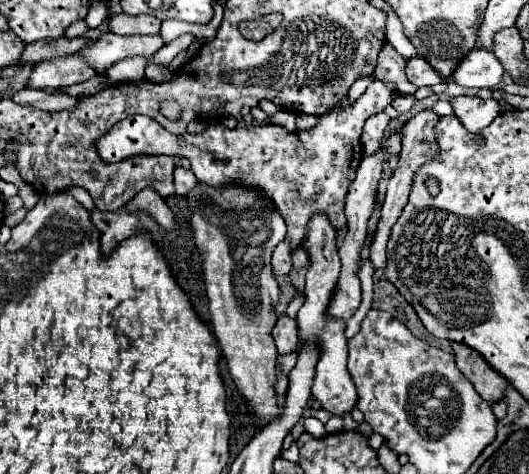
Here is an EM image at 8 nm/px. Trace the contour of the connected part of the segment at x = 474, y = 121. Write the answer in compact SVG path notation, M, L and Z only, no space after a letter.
M455 97L455 99L451 99L451 105L453 105L453 113L459 117L459 121L465 125L465 129L479 136L481 143L483 140L479 131L483 127L487 127L501 113L501 105L495 99Z

